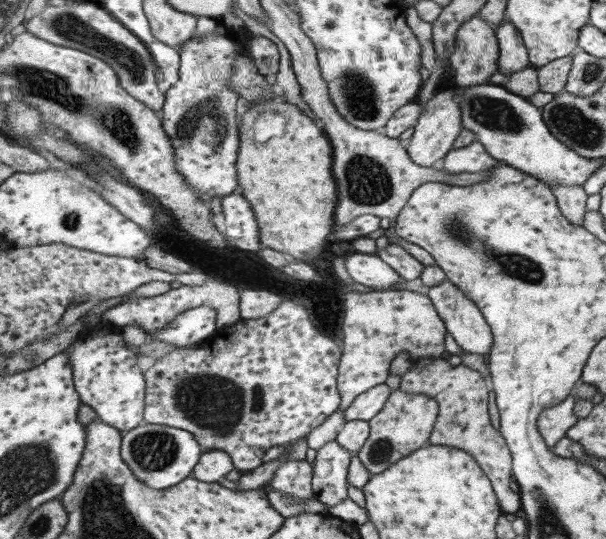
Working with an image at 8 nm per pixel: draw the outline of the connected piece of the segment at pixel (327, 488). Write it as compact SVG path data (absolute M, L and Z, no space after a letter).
M336 440L317 450L313 461L313 485L316 496L327 505L338 505L348 499L348 474L353 453Z

